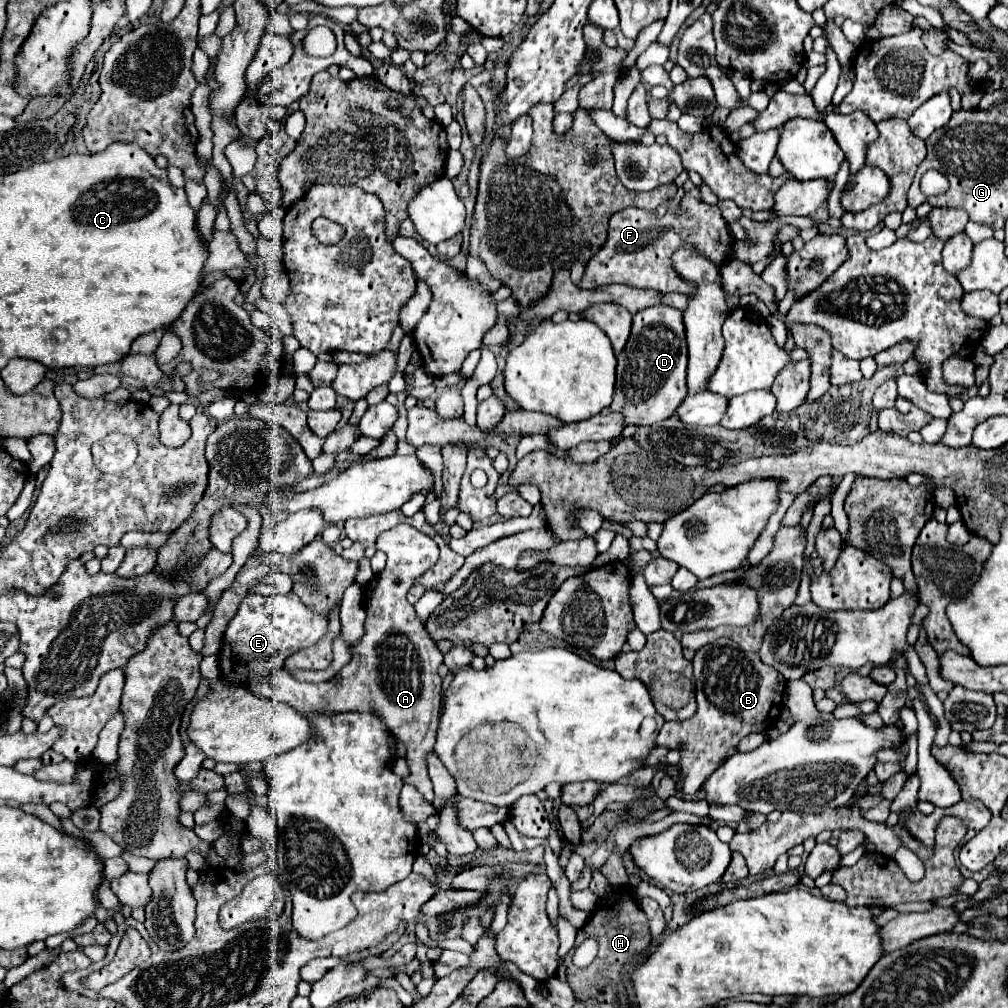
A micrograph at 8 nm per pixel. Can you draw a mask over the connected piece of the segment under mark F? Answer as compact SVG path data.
M685 195L681 207L683 209L679 213L667 213L661 219L643 209L623 209L613 213L609 219L607 241L585 265L585 275L579 281L579 289L597 289L601 285L621 283L637 289L655 289L661 293L689 293L691 283L683 281L675 269L671 269L671 253L675 253L679 245L691 243L721 267L723 261L727 261L733 241L717 205L707 205L691 195Z

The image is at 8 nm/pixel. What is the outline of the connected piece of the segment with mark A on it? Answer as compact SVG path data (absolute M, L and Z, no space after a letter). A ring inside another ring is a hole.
M395 525L387 533L381 533L377 537L377 549L387 555L387 567L383 573L375 575L365 587L367 593L367 635L363 635L363 641L355 647L355 655L339 673L333 681L327 681L325 685L317 683L299 683L295 681L287 671L277 671L267 677L261 677L253 683L247 685L247 689L255 697L271 697L273 701L281 701L297 709L299 713L339 713L339 711L377 711L383 719L383 723L389 727L389 731L395 735L397 741L403 741L407 747L407 765L409 765L409 777L403 779L403 783L413 785L415 789L421 791L427 803L433 803L433 785L427 775L427 753L435 745L435 735L437 735L437 723L439 723L439 705L441 705L441 677L437 673L437 667L443 663L443 653L437 649L437 645L427 637L427 631L423 629L423 623L417 619L413 605L405 599L407 591L413 587L415 579L419 579L431 565L437 563L439 559L439 547L437 543L413 529L411 525Z

